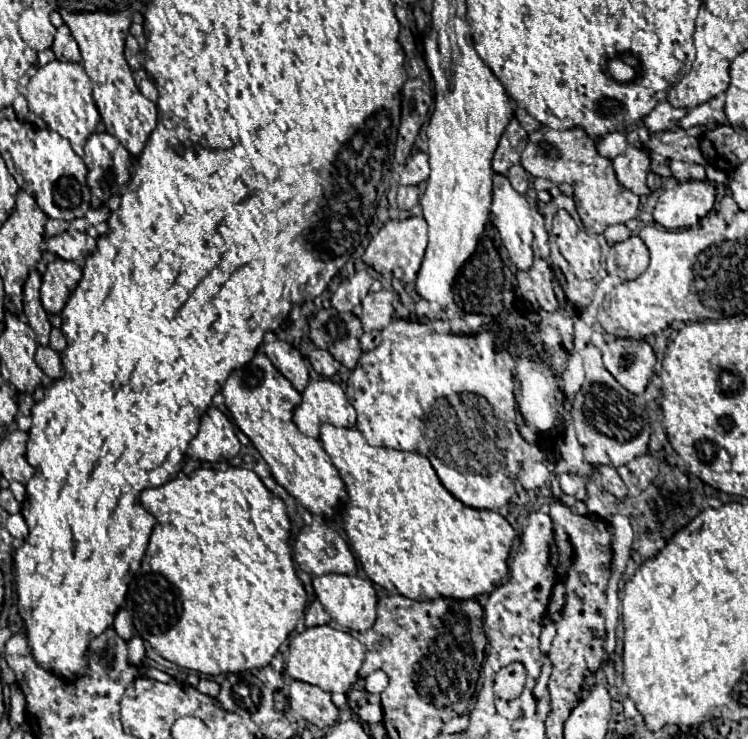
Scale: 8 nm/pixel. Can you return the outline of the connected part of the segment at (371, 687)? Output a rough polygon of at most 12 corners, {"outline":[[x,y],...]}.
{"outline":[[372,672],[364,678],[370,694],[380,694],[388,684],[384,672]]}

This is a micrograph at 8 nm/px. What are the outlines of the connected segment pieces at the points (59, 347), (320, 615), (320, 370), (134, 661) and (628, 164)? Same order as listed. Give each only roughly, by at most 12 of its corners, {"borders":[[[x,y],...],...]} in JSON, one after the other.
{"borders":[[[58,328],[50,330],[50,346],[56,352],[66,348],[66,338]],[[318,600],[306,608],[306,626],[328,624],[330,616]],[[314,348],[310,364],[320,376],[332,376],[340,364],[330,352]],[[140,638],[126,642],[128,662],[136,668],[142,666],[144,642]],[[628,146],[612,160],[616,180],[632,194],[646,196],[648,154]]]}

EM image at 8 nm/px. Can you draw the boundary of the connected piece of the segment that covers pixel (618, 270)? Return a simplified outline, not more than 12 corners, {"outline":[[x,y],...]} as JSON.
{"outline":[[640,238],[614,244],[606,256],[608,274],[638,278],[648,264]]}

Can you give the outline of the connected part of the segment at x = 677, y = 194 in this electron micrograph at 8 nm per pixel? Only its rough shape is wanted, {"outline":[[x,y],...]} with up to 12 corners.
{"outline":[[708,182],[660,192],[652,218],[666,230],[696,226],[712,210]]}

